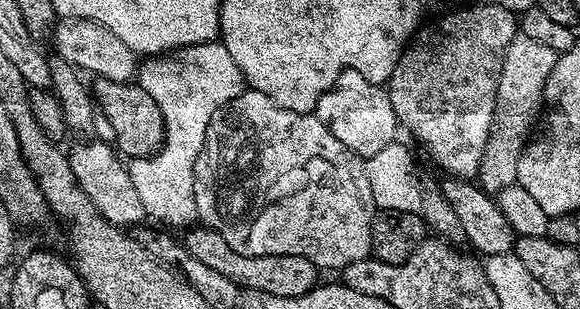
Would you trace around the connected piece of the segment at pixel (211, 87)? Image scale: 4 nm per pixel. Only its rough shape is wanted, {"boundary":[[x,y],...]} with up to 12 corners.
{"boundary":[[220,40],[140,62],[165,141],[128,162],[162,226],[198,220],[195,159],[211,115],[245,92]]}

